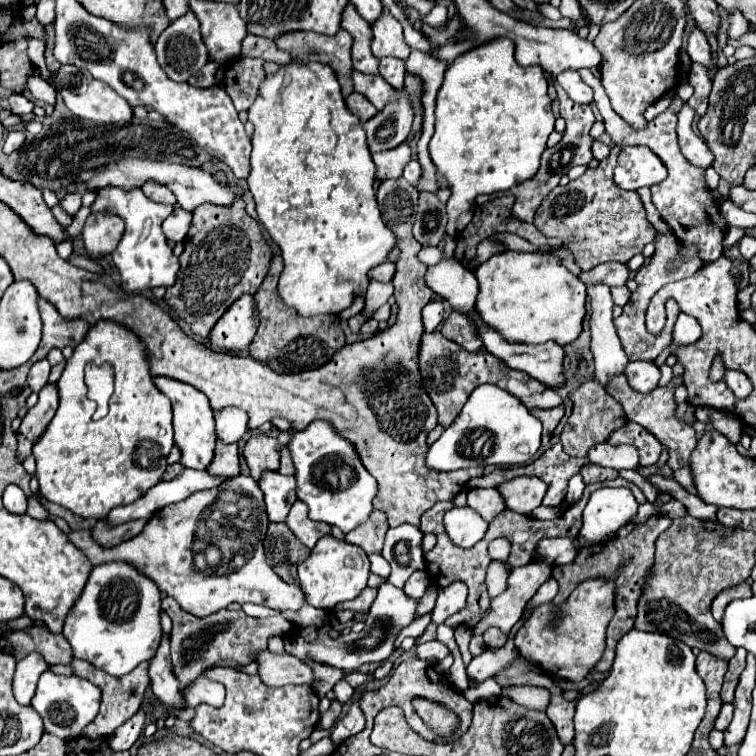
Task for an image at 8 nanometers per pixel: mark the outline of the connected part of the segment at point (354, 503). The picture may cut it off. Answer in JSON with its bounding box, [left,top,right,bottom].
[288,421,378,533]

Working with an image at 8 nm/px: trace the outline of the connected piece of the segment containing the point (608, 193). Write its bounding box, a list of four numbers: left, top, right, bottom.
[534,145,656,271]

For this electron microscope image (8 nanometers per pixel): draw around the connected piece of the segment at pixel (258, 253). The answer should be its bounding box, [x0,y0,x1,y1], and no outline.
[164,197,272,339]

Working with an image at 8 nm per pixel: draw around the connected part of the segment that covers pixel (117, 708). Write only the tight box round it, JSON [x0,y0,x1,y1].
[70,657,150,739]

